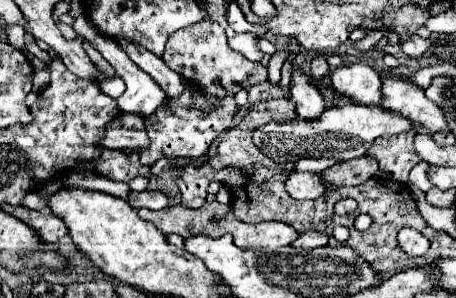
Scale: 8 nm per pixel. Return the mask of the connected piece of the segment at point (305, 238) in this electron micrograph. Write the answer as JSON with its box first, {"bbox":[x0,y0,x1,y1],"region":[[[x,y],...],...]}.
{"bbox":[292,231,328,249],"region":[[[306,231],[306,233],[298,235],[298,239],[292,245],[294,247],[302,247],[302,249],[316,249],[316,247],[324,247],[326,243],[328,243],[328,237],[324,233]]]}

